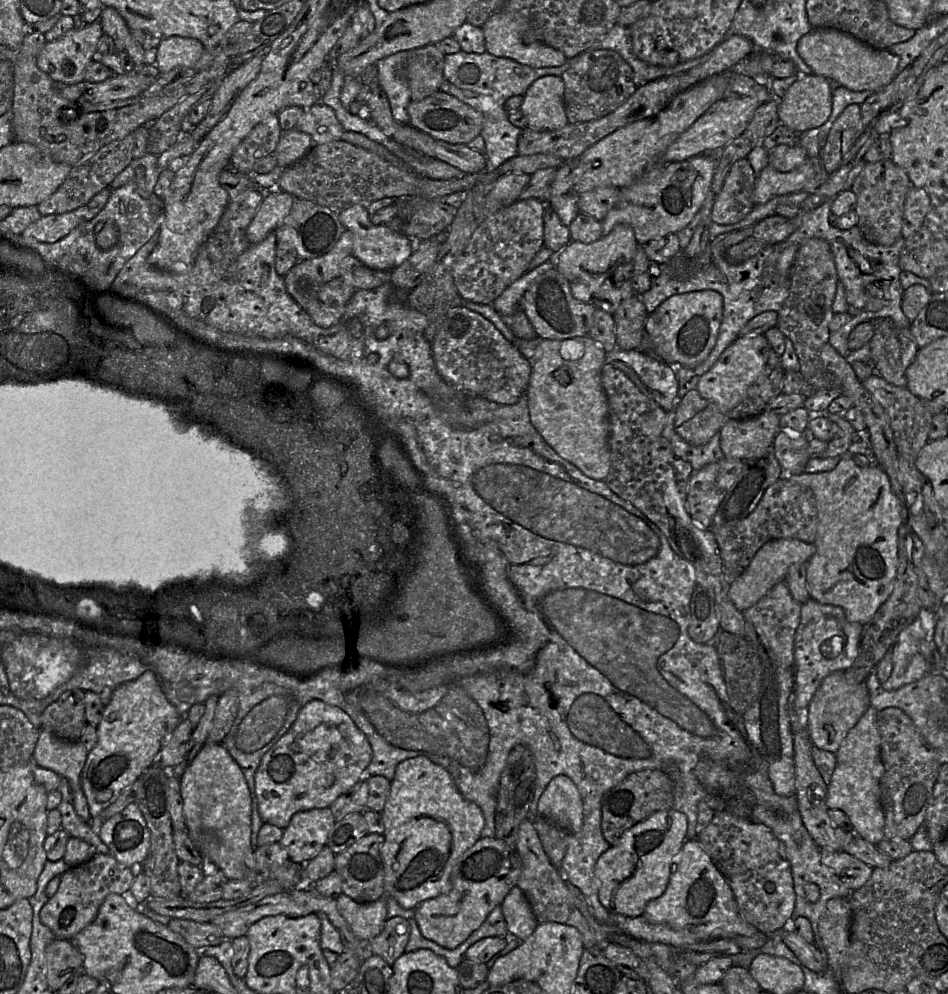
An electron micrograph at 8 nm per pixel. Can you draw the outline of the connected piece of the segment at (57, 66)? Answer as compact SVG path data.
M100 21L74 28L45 44L36 56L37 66L56 83L82 82L86 67L98 55L97 46L103 34Z

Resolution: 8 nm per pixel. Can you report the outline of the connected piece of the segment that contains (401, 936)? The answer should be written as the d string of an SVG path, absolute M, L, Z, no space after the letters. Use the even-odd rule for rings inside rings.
M401 916L388 918L382 931L369 941L372 953L392 966L405 953L409 934L410 924L407 919Z

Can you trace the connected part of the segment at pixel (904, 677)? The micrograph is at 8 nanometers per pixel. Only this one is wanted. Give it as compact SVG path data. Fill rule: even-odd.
M917 617L898 635L891 648L893 667L889 678L881 683L884 690L892 691L915 682L931 671L931 663L920 652L925 632Z

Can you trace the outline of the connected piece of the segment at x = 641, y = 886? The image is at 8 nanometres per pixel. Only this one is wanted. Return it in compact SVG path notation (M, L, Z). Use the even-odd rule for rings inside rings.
M671 808L656 812L627 830L596 862L594 874L599 880L601 904L611 913L629 917L643 915L647 903L665 892L671 864L687 839L687 828L687 816Z

